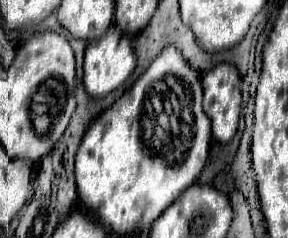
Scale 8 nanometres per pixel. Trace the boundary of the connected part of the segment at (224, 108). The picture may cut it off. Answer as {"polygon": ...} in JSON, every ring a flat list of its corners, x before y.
{"polygon":[[222,62,202,78,204,112,212,122,212,136,218,142,230,142,236,134,242,106,240,74,234,64]]}

